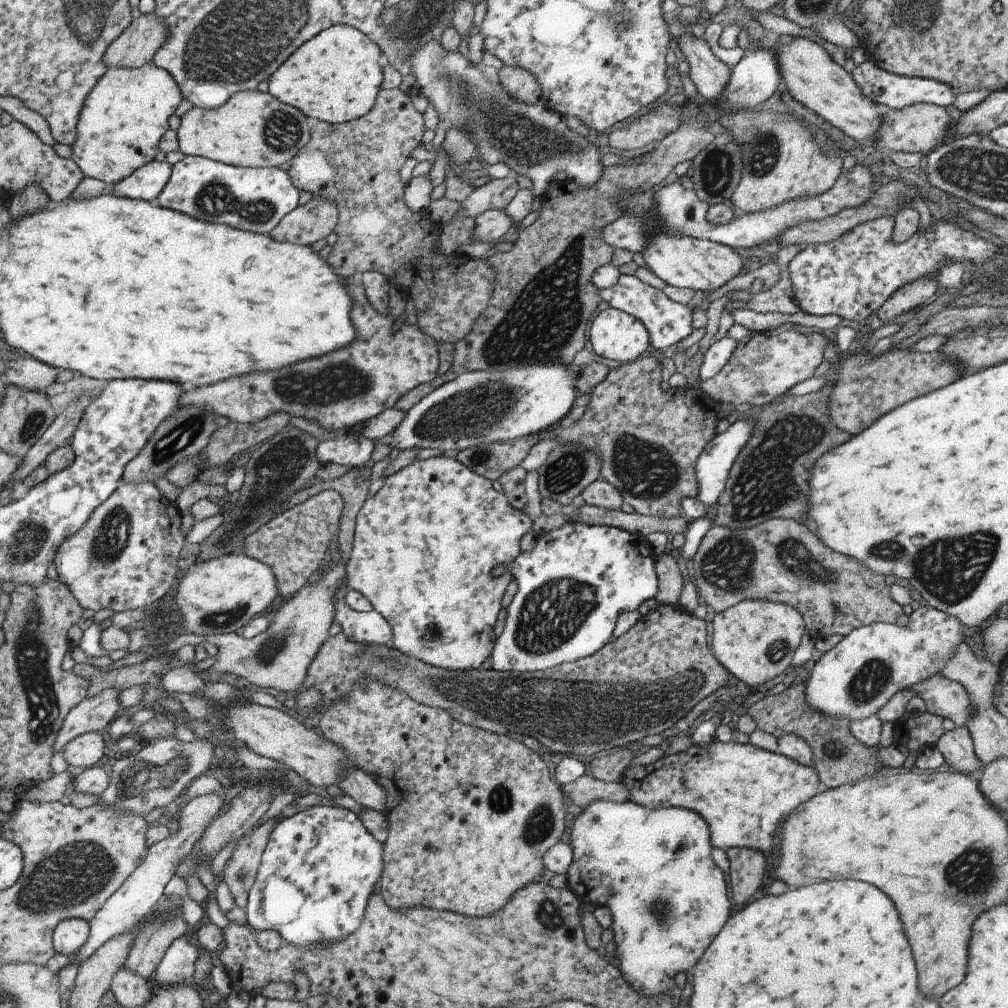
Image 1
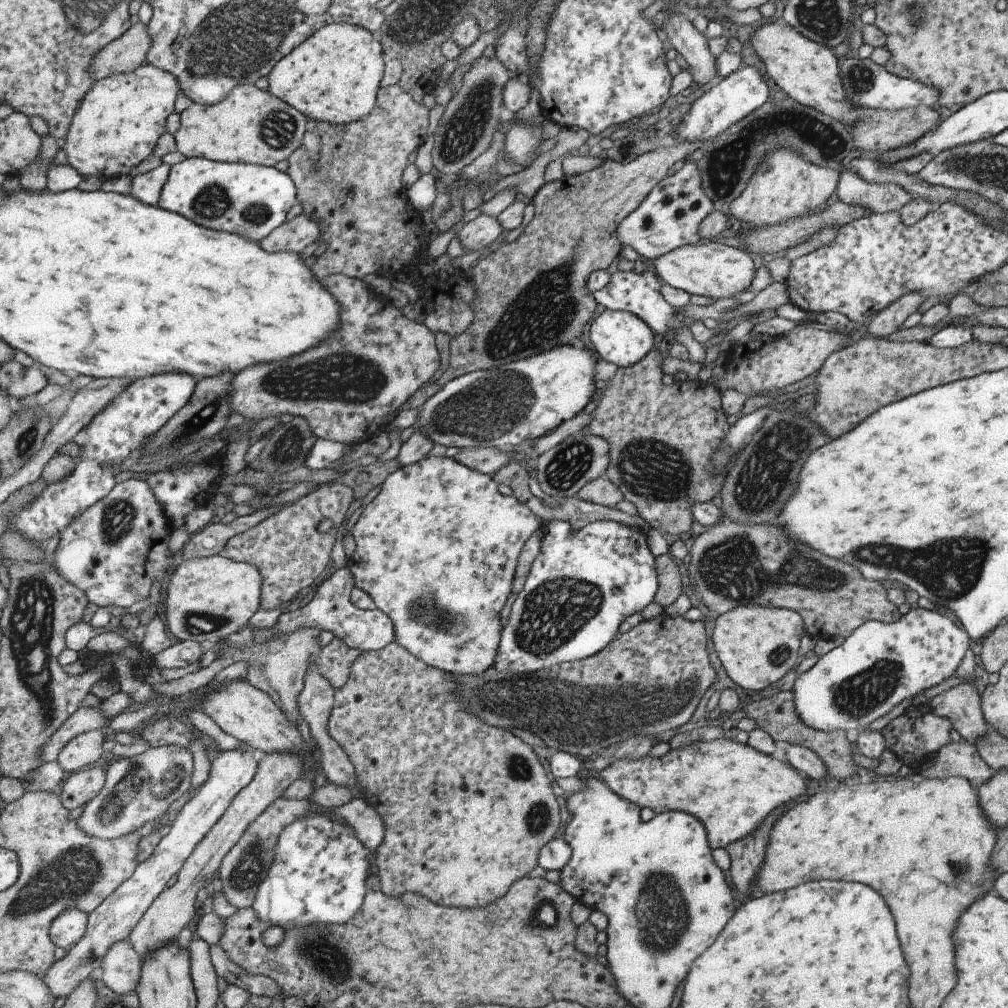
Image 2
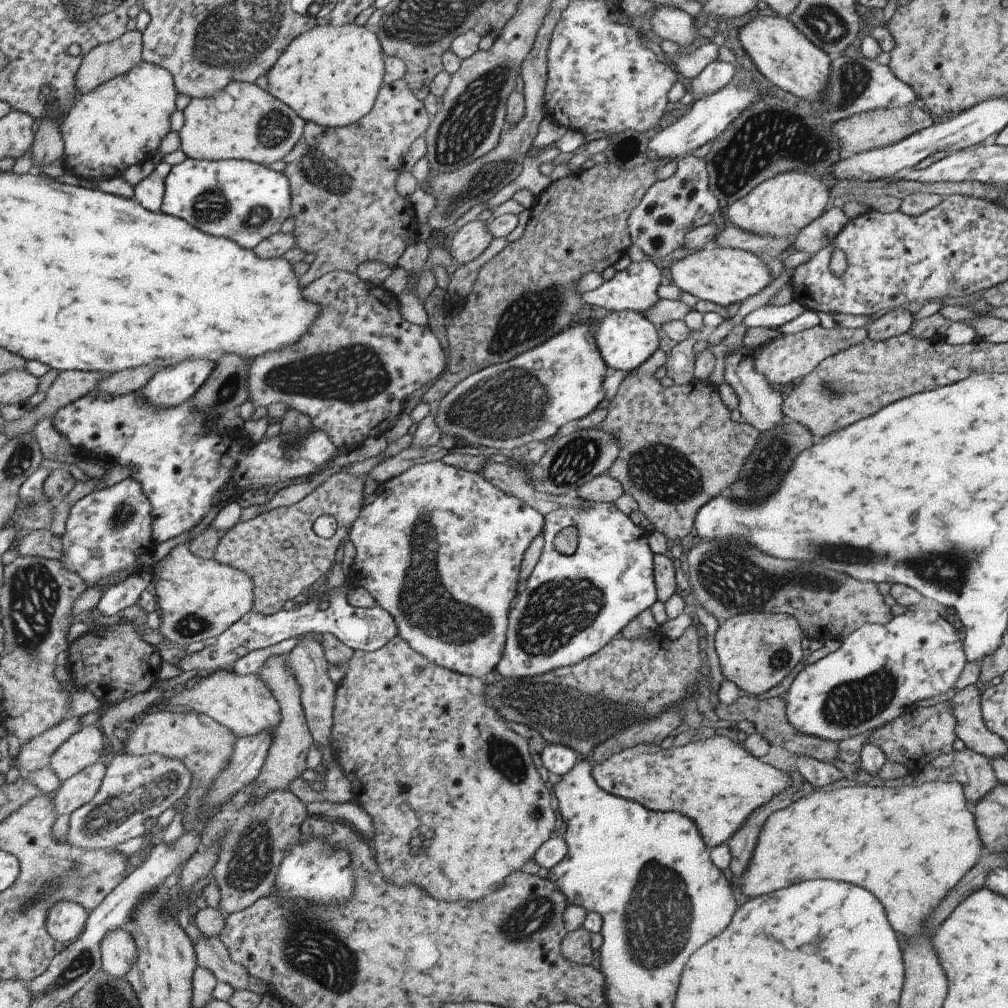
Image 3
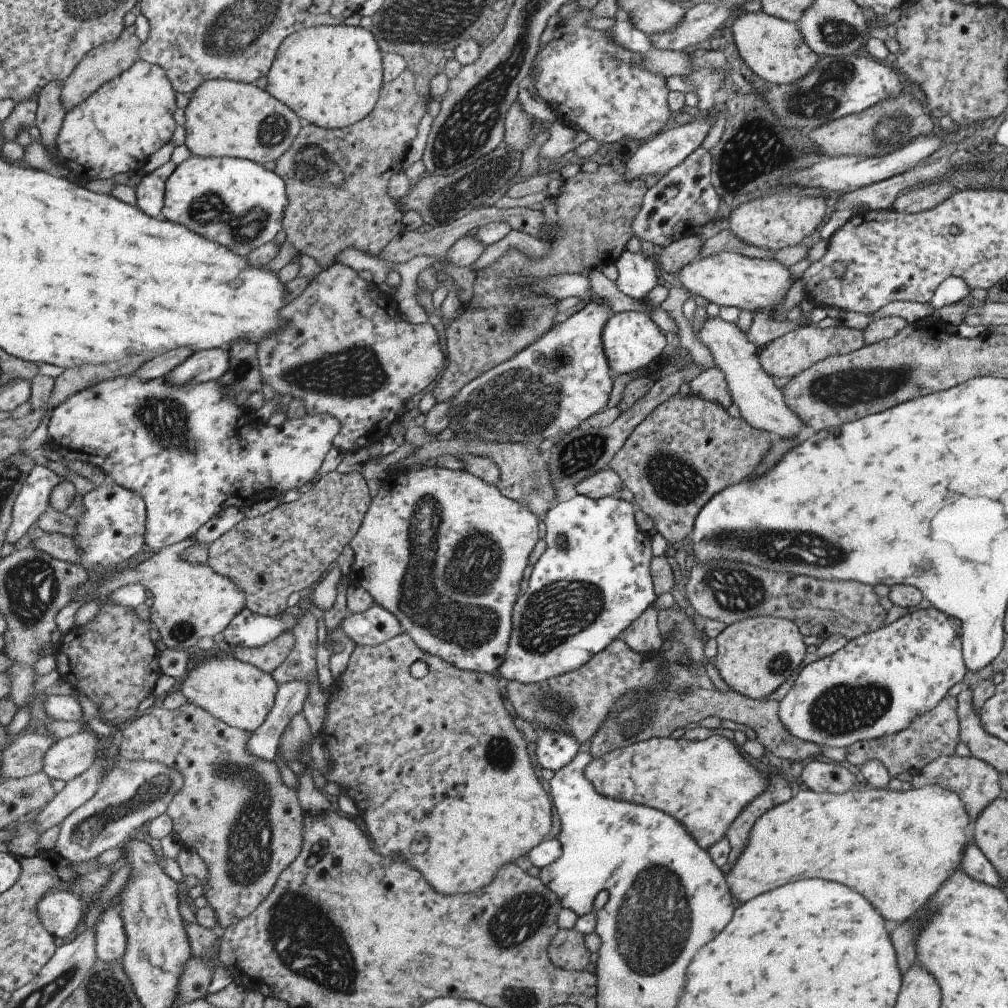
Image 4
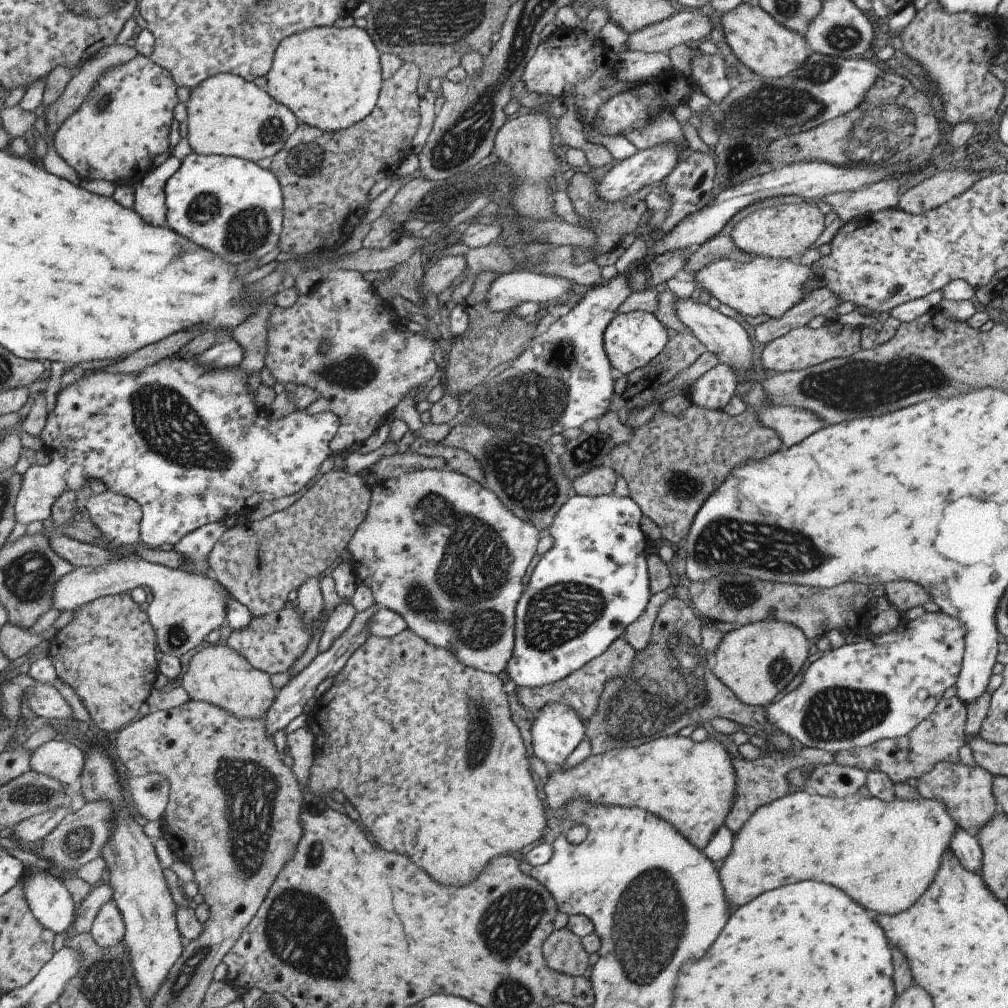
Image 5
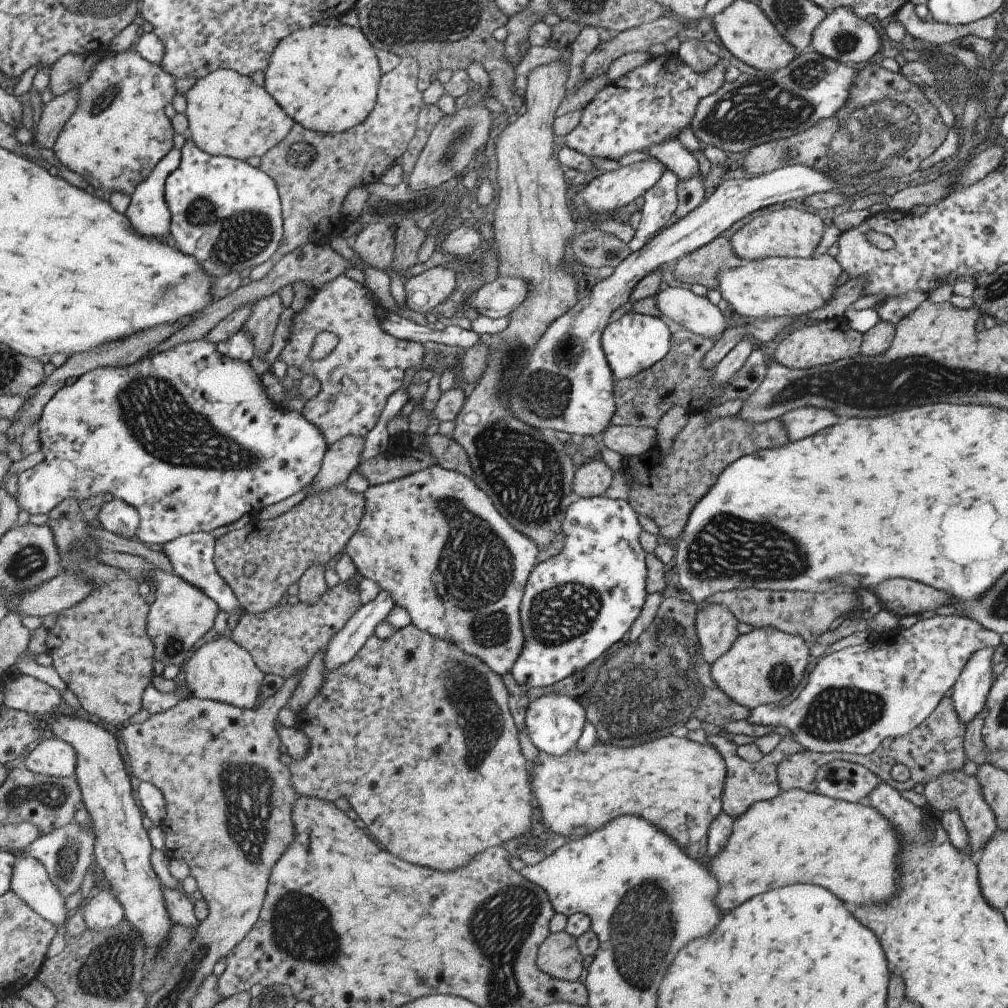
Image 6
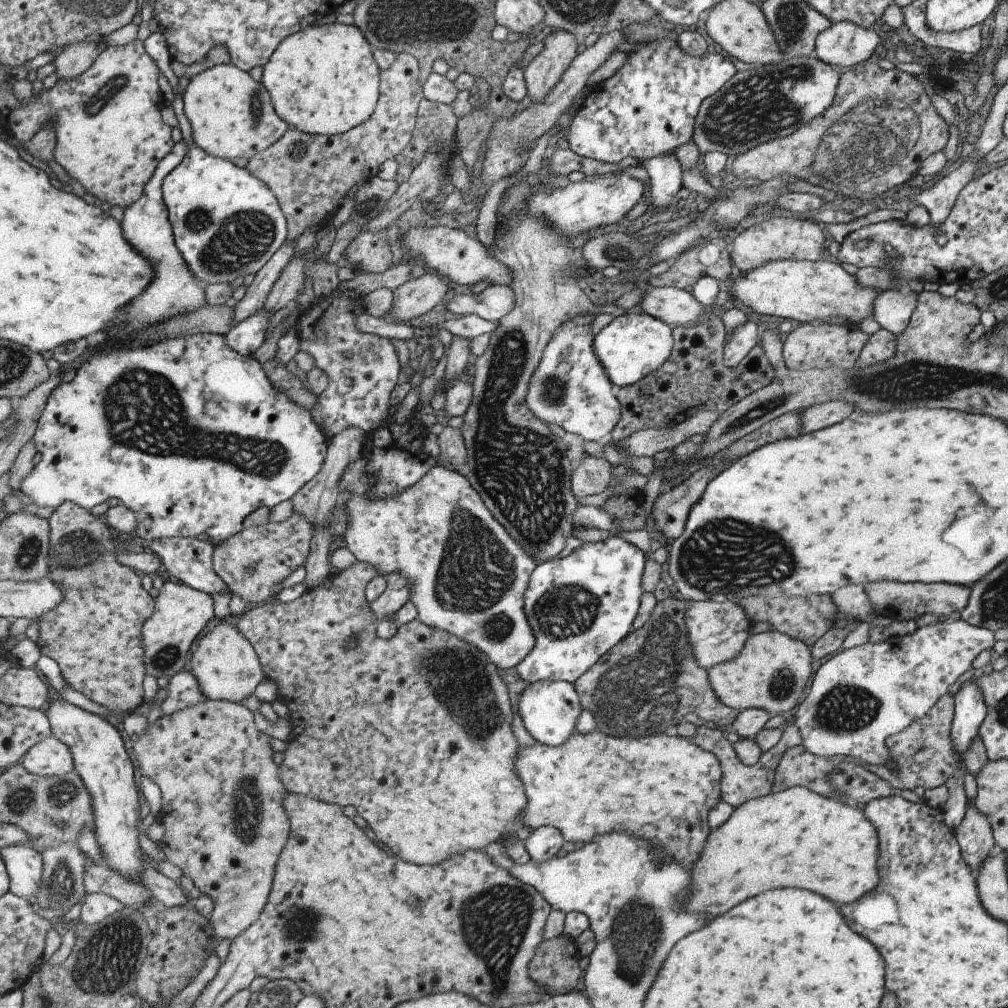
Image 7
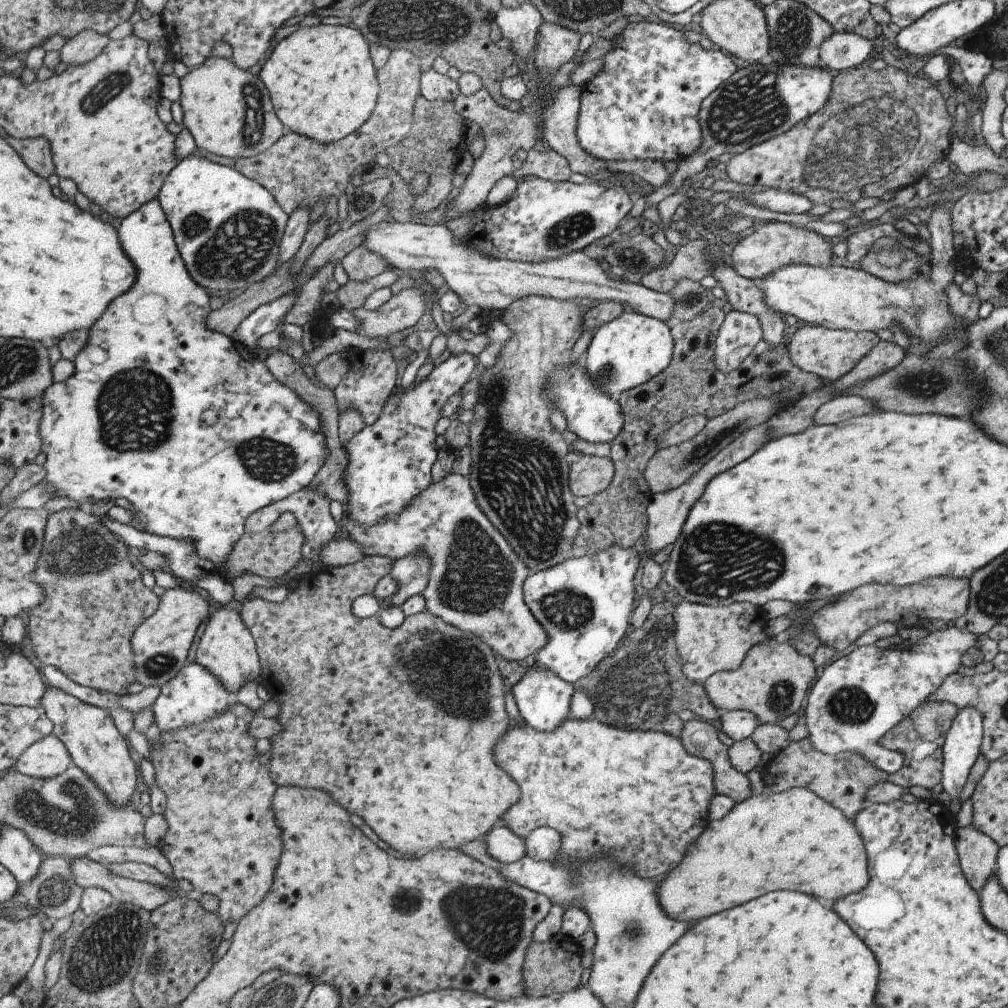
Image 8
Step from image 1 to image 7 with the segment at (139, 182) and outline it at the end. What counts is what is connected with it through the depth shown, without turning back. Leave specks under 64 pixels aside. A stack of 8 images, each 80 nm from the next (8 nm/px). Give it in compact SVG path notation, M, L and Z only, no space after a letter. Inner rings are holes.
M179 141L160 162L156 174L145 186L144 195L124 212L121 224L125 224L125 236L129 236L129 244L133 244L135 248L141 248L141 252L145 252L145 256L149 256L149 260L157 260L157 280L153 280L153 284L149 286L149 292L145 292L145 296L141 296L141 300L137 300L137 304L129 304L129 308L125 308L127 312L125 312L125 316L121 316L121 324L117 324L117 328L110 328L104 332L103 336L107 340L106 345L97 349L80 364L75 378L70 383L61 383L51 393L33 438L41 460L35 466L35 470L23 478L20 490L35 504L35 508L39 506L39 508L53 507L56 509L61 507L61 504L72 501L85 509L90 509L109 500L109 498L116 498L122 505L127 505L137 514L140 523L135 533L136 538L145 542L153 542L153 540L175 537L209 536L211 544L217 547L219 544L224 544L225 540L240 535L244 531L243 520L251 512L262 507L275 508L277 504L293 499L297 492L301 491L301 488L316 478L323 469L328 455L328 444L326 437L323 436L321 426L314 419L310 409L301 405L295 398L290 399L284 392L281 392L267 376L261 362L255 360L253 355L245 356L230 347L226 335L194 333L189 337L164 338L148 343L142 343L139 339L135 339L138 336L137 333L143 333L157 325L167 323L178 315L190 315L207 305L205 284L201 283L193 274L181 249L177 246L172 220L164 199L164 178L185 160L188 150L187 142Z

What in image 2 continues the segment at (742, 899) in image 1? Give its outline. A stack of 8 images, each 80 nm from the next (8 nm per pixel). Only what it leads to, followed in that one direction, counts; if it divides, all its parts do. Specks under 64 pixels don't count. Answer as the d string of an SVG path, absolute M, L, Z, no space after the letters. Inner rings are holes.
M779 805L764 818L761 828L751 835L745 835L740 839L730 842L724 849L730 858L729 874L731 882L739 892L745 892L747 886L753 886L754 876L762 862L765 845L767 844L768 824L775 820L775 816L781 813L785 805Z

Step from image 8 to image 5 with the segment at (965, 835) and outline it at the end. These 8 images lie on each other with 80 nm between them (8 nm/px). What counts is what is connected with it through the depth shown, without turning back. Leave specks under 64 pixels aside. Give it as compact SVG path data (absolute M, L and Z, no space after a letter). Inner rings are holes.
M937 762L929 772L917 778L915 787L917 794L924 798L935 798L949 804L951 816L957 827L965 830L978 830L985 826L993 814L997 812L995 798L993 798L993 775L981 766L969 766L959 763Z

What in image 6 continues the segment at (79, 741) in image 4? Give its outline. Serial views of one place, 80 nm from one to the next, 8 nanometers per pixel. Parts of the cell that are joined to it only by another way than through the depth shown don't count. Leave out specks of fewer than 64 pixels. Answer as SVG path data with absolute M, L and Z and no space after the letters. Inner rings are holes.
M41 740L25 758L26 768L51 777L73 778L77 774L79 754L69 742Z

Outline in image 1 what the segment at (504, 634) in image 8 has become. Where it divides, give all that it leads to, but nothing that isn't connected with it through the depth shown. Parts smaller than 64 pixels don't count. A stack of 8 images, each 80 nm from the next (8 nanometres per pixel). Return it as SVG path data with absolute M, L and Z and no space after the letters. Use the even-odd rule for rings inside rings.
M441 455L414 461L385 478L381 489L374 496L369 497L358 512L353 533L353 549L348 556L346 566L350 588L365 594L374 608L389 620L394 630L394 640L391 645L402 653L442 669L452 671L481 669L481 666L489 660L496 643L493 628L497 628L497 616L501 616L501 600L505 600L505 592L509 592L509 582L505 582L505 576L497 576L496 568L510 565L517 555L521 554L521 540L525 540L529 532L534 532L533 520L533 516L526 516L521 510L509 505L508 497L503 493L495 492L489 478L471 470L457 457Z

